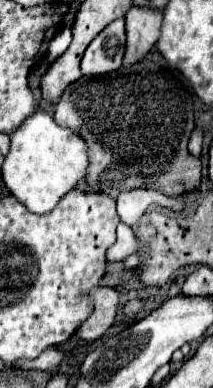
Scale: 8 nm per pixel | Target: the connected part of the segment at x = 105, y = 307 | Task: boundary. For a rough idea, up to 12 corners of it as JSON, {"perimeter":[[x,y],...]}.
{"perimeter":[[108,286],[88,292],[92,312],[76,330],[98,340],[114,322],[118,292]]}

